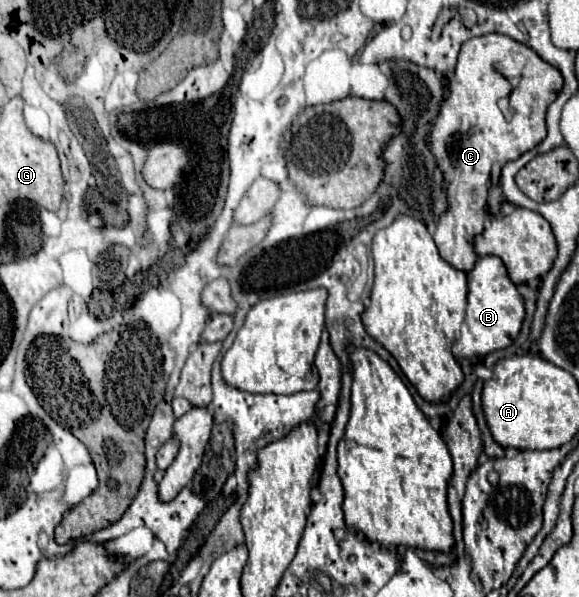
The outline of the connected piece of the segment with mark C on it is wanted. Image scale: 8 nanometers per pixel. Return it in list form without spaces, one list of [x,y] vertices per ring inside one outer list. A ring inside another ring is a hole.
[[[485,34],[485,36],[477,36],[471,38],[467,42],[463,42],[461,52],[459,52],[459,60],[455,66],[453,76],[447,82],[447,94],[443,96],[443,100],[439,102],[439,110],[437,110],[437,118],[429,130],[429,134],[425,136],[425,142],[433,154],[433,158],[437,160],[437,166],[443,172],[445,178],[445,198],[447,198],[447,210],[443,216],[439,216],[437,230],[433,234],[435,244],[439,248],[439,254],[453,264],[455,268],[469,272],[477,260],[475,252],[473,252],[473,236],[477,236],[479,232],[483,232],[485,226],[485,218],[487,218],[487,190],[489,190],[489,182],[491,182],[491,168],[493,164],[505,166],[507,162],[517,160],[521,154],[529,152],[531,148],[535,148],[545,136],[545,112],[547,106],[557,98],[559,90],[563,86],[563,76],[557,68],[553,68],[551,64],[543,62],[531,48],[527,48],[525,44],[505,36],[505,34]],[[513,76],[521,76],[521,82],[513,87],[510,81]],[[509,96],[511,108],[515,110],[513,120],[505,120],[497,100]]]

